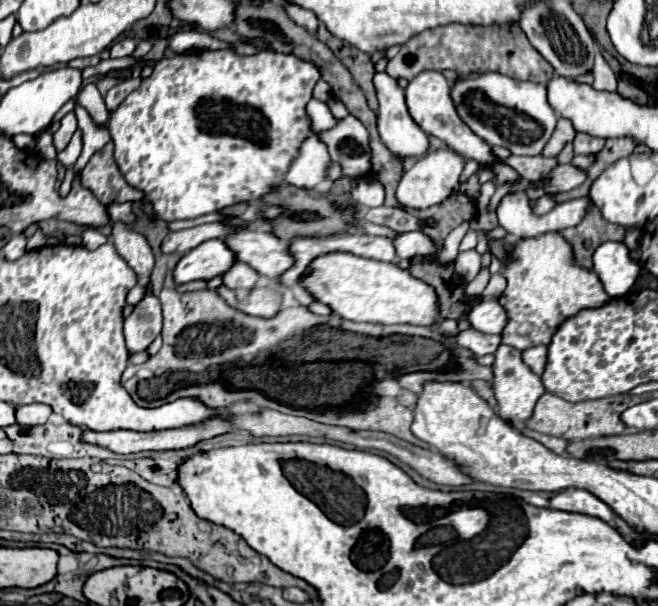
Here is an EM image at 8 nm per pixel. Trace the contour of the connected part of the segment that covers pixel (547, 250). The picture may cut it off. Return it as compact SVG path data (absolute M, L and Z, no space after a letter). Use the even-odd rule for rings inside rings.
M547 232L539 238L519 240L509 254L505 268L507 288L501 296L501 306L509 314L509 322L501 334L503 344L517 350L527 350L537 344L551 344L559 324L581 310L599 308L611 300L595 272L573 264L573 252L559 232Z

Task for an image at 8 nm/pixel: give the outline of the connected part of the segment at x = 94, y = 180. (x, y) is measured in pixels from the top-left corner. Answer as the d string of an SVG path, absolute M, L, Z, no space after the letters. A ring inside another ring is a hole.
M109 142L101 152L95 152L81 172L81 186L91 190L101 204L111 202L139 202L143 192L135 190L121 176L113 160L113 144Z

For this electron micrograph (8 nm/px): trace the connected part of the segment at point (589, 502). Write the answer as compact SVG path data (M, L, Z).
M567 488L563 492L557 492L551 498L551 508L595 516L595 518L601 518L603 522L611 522L615 516L615 512L603 500L599 500L597 496L593 496L587 490L579 490L579 488Z

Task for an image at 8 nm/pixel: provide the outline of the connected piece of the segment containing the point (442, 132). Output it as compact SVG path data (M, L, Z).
M427 70L427 72L421 72L419 76L415 76L407 90L405 90L405 96L407 96L407 108L409 108L409 114L411 118L431 136L437 136L439 140L447 142L447 146L451 150L455 150L457 154L465 156L465 158L471 158L479 164L483 164L487 170L491 170L497 178L497 184L515 184L521 180L521 176L517 174L515 168L511 168L509 164L505 164L501 158L497 158L493 152L491 152L491 144L487 144L483 138L479 138L457 114L457 108L451 100L451 84L445 80L445 76L441 72L435 72L435 70Z

